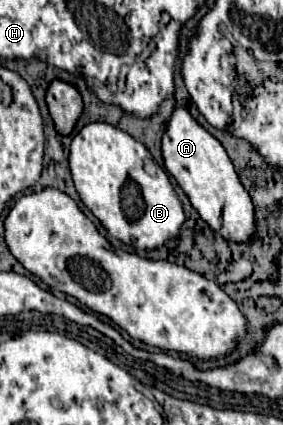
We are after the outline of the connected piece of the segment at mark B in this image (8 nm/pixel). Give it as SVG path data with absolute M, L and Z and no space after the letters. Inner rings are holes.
M89 122L73 136L69 146L69 170L81 202L107 228L107 232L135 248L157 248L167 238L179 236L185 214L169 176L155 164L155 174L143 168L149 150L131 134L107 124Z

